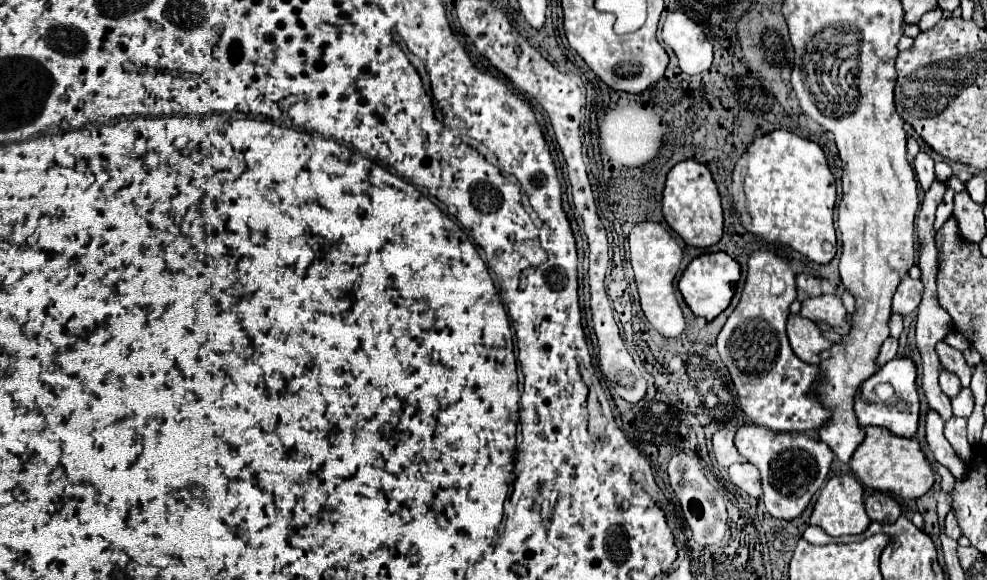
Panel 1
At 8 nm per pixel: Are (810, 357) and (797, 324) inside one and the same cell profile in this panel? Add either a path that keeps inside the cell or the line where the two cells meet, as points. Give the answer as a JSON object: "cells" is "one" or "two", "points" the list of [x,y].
{"cells":"one","points":[[805,341]]}

